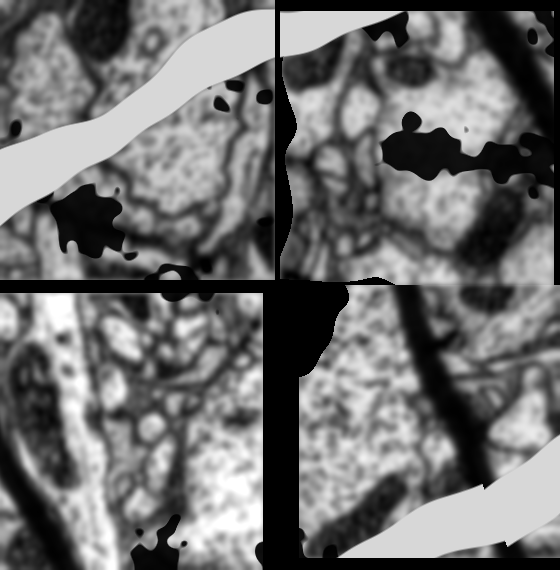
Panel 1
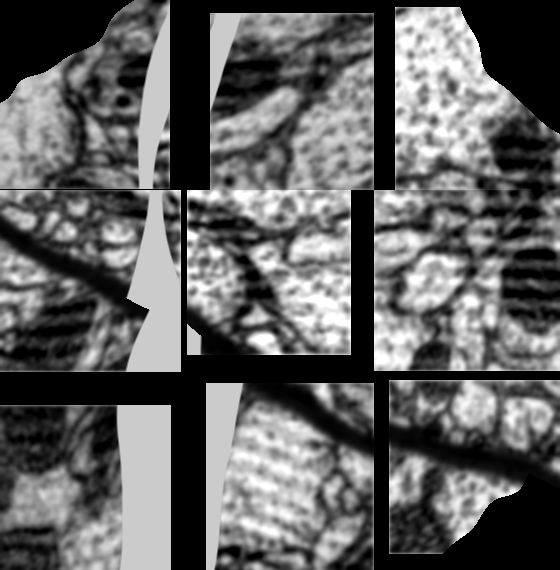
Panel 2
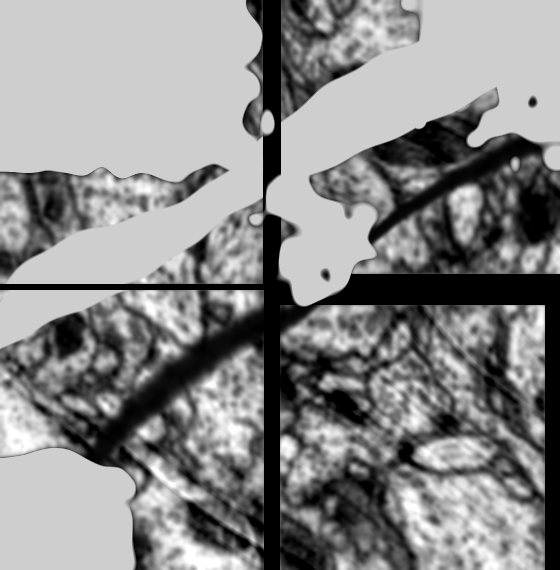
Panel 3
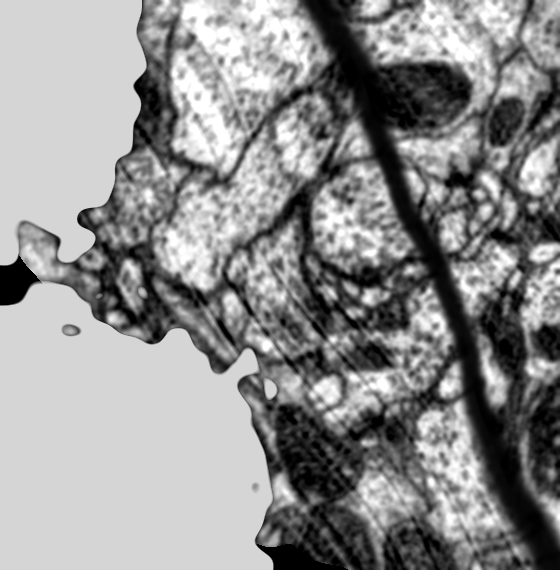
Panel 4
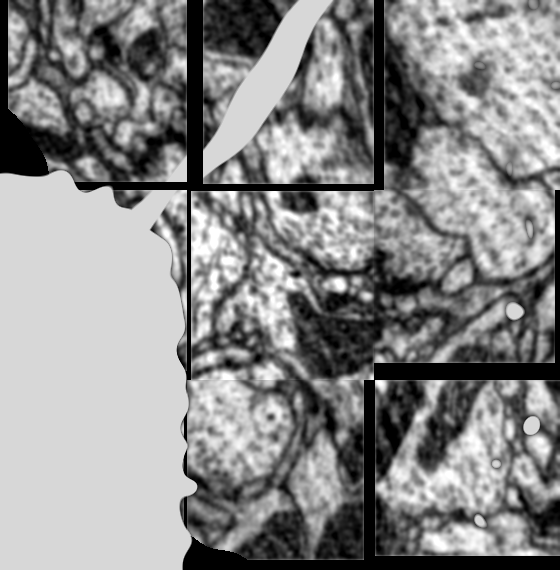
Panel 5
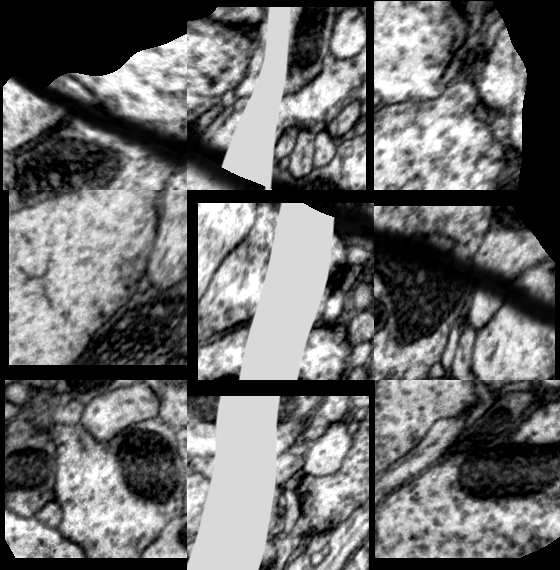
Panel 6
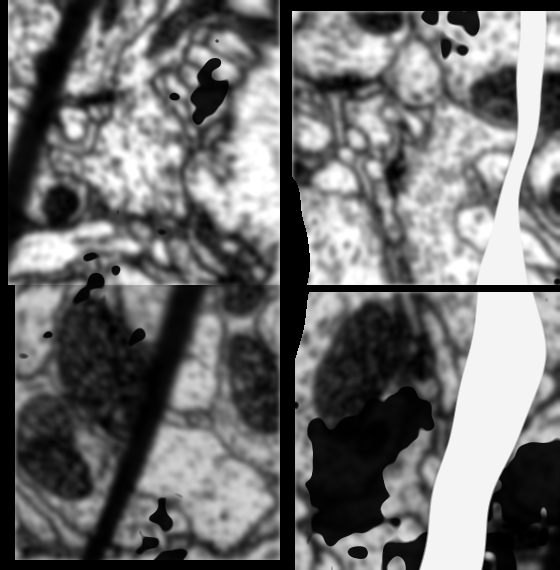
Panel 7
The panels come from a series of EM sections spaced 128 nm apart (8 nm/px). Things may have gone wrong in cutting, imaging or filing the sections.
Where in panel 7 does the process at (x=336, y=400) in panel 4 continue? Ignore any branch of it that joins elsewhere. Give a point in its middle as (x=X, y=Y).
(x=73, y=119)

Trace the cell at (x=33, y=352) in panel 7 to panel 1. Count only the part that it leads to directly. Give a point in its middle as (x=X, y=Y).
(x=523, y=428)

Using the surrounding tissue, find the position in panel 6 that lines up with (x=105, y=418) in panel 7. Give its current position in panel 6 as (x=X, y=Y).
(x=164, y=332)

